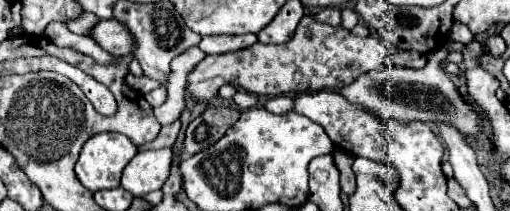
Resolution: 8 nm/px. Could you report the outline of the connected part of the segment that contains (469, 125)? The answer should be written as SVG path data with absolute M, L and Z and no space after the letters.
M440 47L432 53L428 53L428 63L424 69L404 69L396 65L386 65L386 69L376 69L360 75L352 85L346 85L340 89L340 93L350 103L360 103L366 109L378 113L384 121L392 119L418 119L418 121L448 121L454 127L458 127L466 137L480 131L480 115L476 107L464 103L464 99L458 95L454 83L440 67L440 61L448 55L446 47Z

